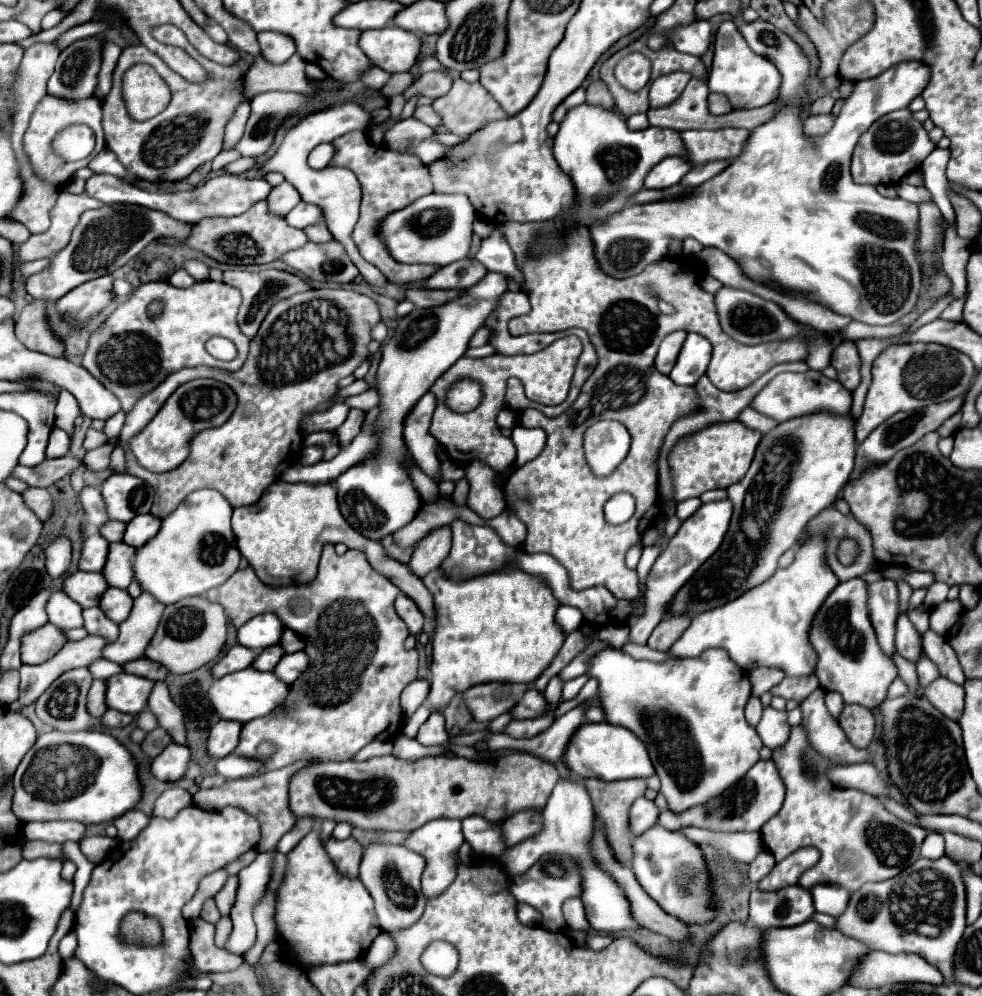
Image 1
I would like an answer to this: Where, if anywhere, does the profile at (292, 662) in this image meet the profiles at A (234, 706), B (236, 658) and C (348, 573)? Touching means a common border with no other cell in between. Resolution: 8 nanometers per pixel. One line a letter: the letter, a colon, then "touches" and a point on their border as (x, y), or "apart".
A: touches (279, 679)
B: apart
C: touches (305, 667)

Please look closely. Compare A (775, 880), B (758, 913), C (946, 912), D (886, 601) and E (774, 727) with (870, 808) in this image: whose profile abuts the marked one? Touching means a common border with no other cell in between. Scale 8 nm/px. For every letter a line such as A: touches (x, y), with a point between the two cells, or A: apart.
A: touches (796, 851)
B: touches (802, 886)
C: touches (885, 879)
D: apart
E: touches (785, 743)

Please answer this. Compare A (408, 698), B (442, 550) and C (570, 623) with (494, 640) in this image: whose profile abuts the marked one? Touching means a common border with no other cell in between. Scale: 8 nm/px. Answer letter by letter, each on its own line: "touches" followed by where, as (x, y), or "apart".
A: touches (429, 689)
B: touches (430, 572)
C: touches (557, 623)

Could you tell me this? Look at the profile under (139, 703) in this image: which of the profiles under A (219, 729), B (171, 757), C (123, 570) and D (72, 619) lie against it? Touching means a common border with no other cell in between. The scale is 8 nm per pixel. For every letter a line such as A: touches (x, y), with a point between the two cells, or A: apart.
A: apart
B: apart
C: apart
D: apart

